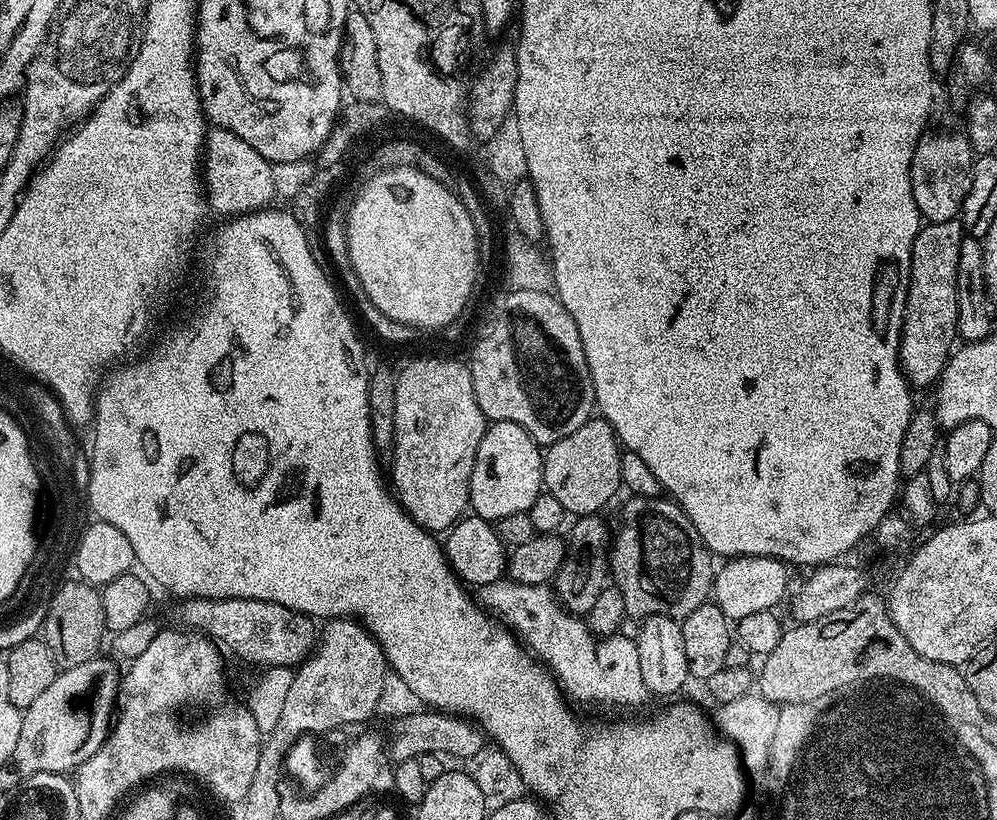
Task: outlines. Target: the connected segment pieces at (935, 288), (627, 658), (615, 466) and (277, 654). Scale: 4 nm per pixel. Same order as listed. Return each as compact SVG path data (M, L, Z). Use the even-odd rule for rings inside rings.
M959 221L949 223L949 233L946 238L934 236L934 229L943 231L946 223L925 223L914 238L912 247L912 273L908 283L908 300L944 300L944 304L932 304L932 312L928 308L920 308L919 315L932 316L932 328L916 328L916 348L908 352L908 326L902 326L900 335L900 368L904 372L909 385L919 390L929 384L935 385L944 367L948 364L948 357L954 351L958 340L956 319L958 318L958 302L956 301L956 283L958 282L958 250L965 235L965 229ZM924 332L924 336L920 336Z
M505 578L493 584L479 585L478 592L479 603L495 613L547 665L563 695L573 705L640 708L650 700L650 693L642 678L638 646L631 635L617 634L597 639L581 617L561 604L548 584L523 585L522 582Z
M593 418L586 420L582 426L578 426L578 430L574 430L574 434L570 434L566 438L562 438L558 442L546 448L543 453L544 458L544 479L543 487L550 494L554 494L554 498L558 498L558 502L562 502L565 513L571 514L573 517L591 516L599 513L599 508L604 508L612 500L612 495L616 491L621 491L620 483L620 453L622 445L616 438L616 431L603 418Z
M190 599L181 605L180 622L185 627L208 636L244 661L260 665L260 668L295 667L308 657L316 642L315 631L310 628L311 617L280 603L258 599Z

